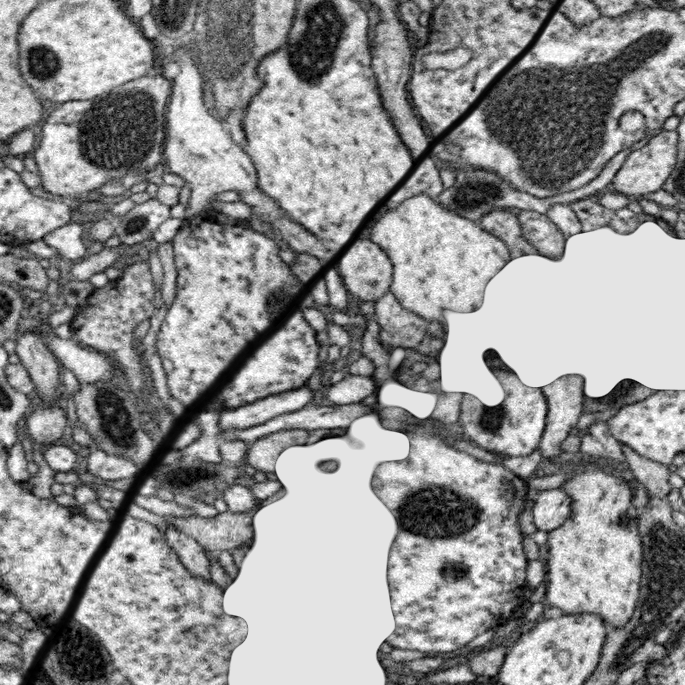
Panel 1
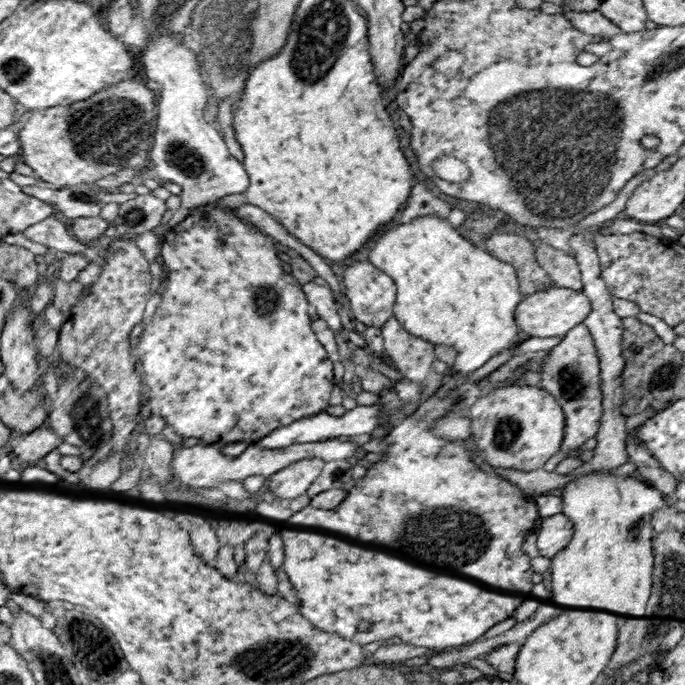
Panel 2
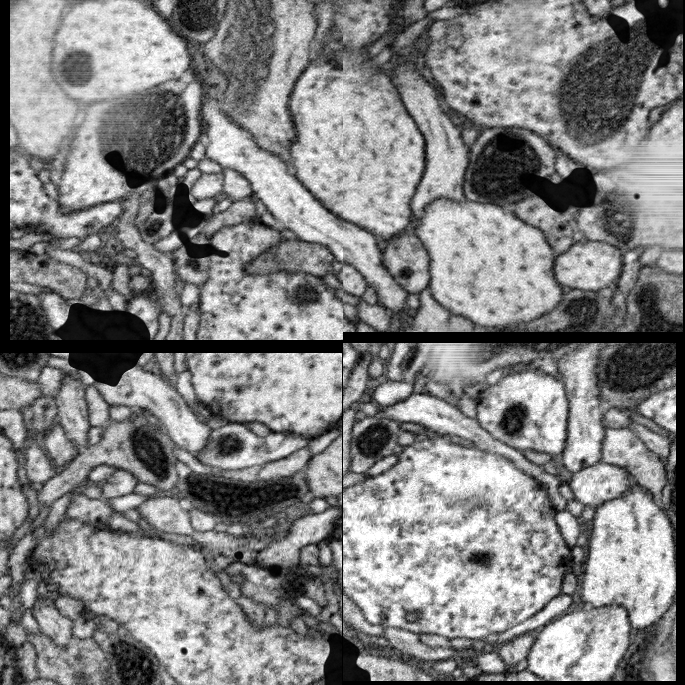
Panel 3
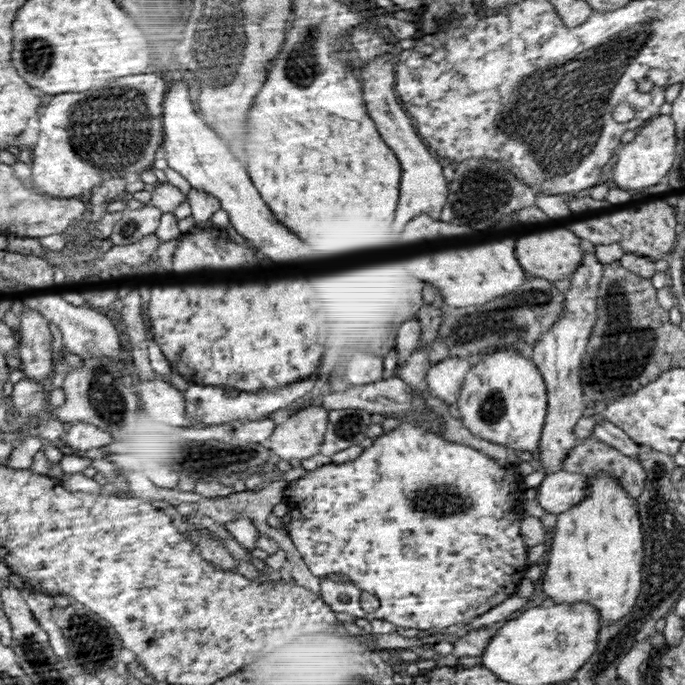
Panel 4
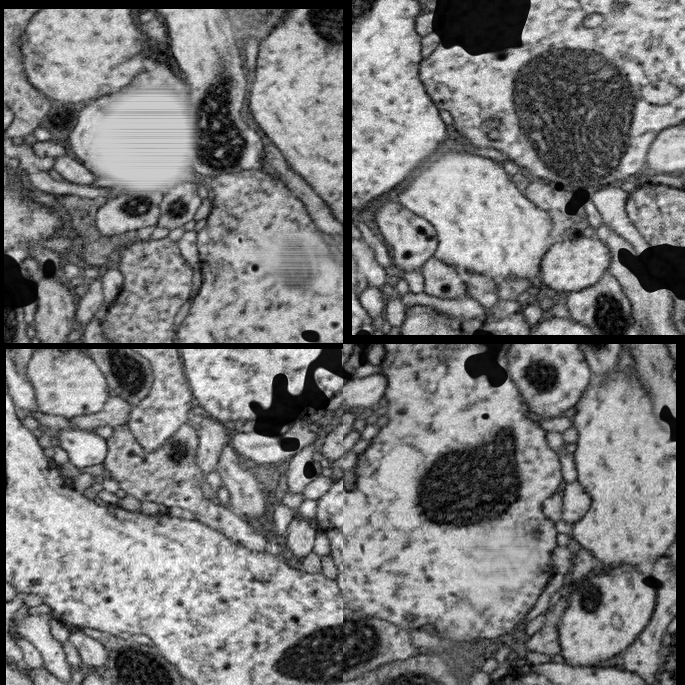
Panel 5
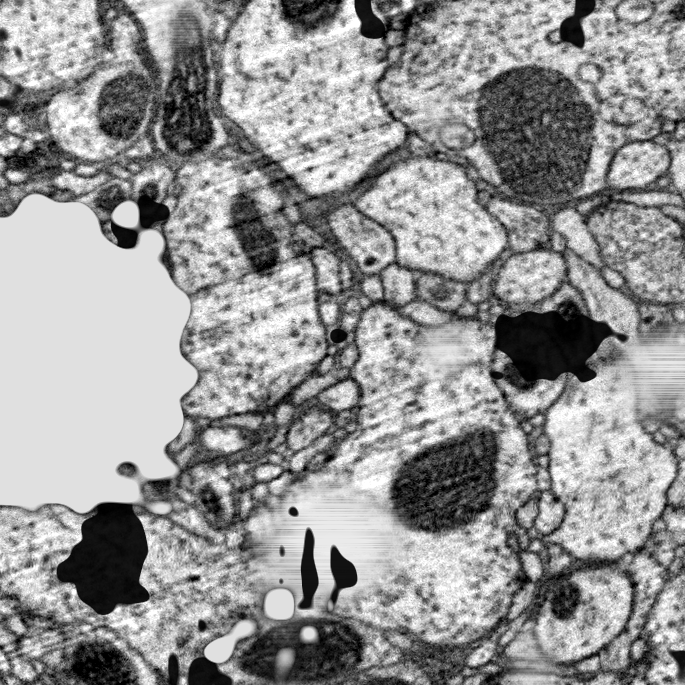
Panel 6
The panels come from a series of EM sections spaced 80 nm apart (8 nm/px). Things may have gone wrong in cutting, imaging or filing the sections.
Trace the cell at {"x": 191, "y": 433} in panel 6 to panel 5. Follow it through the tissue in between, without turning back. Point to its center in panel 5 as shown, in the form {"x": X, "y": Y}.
{"x": 213, "y": 435}

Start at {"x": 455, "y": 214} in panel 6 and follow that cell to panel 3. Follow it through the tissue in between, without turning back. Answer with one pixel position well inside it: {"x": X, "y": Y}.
{"x": 496, "y": 272}

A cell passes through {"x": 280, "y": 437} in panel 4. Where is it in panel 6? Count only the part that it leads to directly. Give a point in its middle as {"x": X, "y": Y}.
{"x": 312, "y": 424}

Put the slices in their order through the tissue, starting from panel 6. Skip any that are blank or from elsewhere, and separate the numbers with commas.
6, 5, 2, 1, 4, 3

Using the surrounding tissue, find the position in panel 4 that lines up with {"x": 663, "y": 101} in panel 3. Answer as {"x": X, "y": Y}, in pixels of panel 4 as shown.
{"x": 631, "y": 121}

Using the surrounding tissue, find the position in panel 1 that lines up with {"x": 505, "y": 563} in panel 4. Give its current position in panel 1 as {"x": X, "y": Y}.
{"x": 509, "y": 581}

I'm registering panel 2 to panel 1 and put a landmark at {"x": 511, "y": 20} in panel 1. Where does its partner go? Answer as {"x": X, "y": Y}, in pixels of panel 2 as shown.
{"x": 506, "y": 24}

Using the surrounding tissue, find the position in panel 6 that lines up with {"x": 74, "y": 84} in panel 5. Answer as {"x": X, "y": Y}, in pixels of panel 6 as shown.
{"x": 43, "y": 75}

